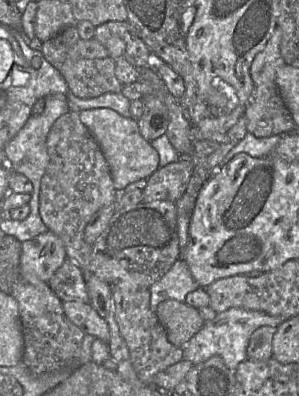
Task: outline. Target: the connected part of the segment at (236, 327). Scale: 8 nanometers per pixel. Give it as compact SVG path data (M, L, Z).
M230 308L217 313L215 318L205 322L203 327L184 346L184 360L196 365L213 356L220 356L227 368L234 372L242 361L247 360L246 349L251 334L262 326L278 327L283 321L283 318L242 308Z

